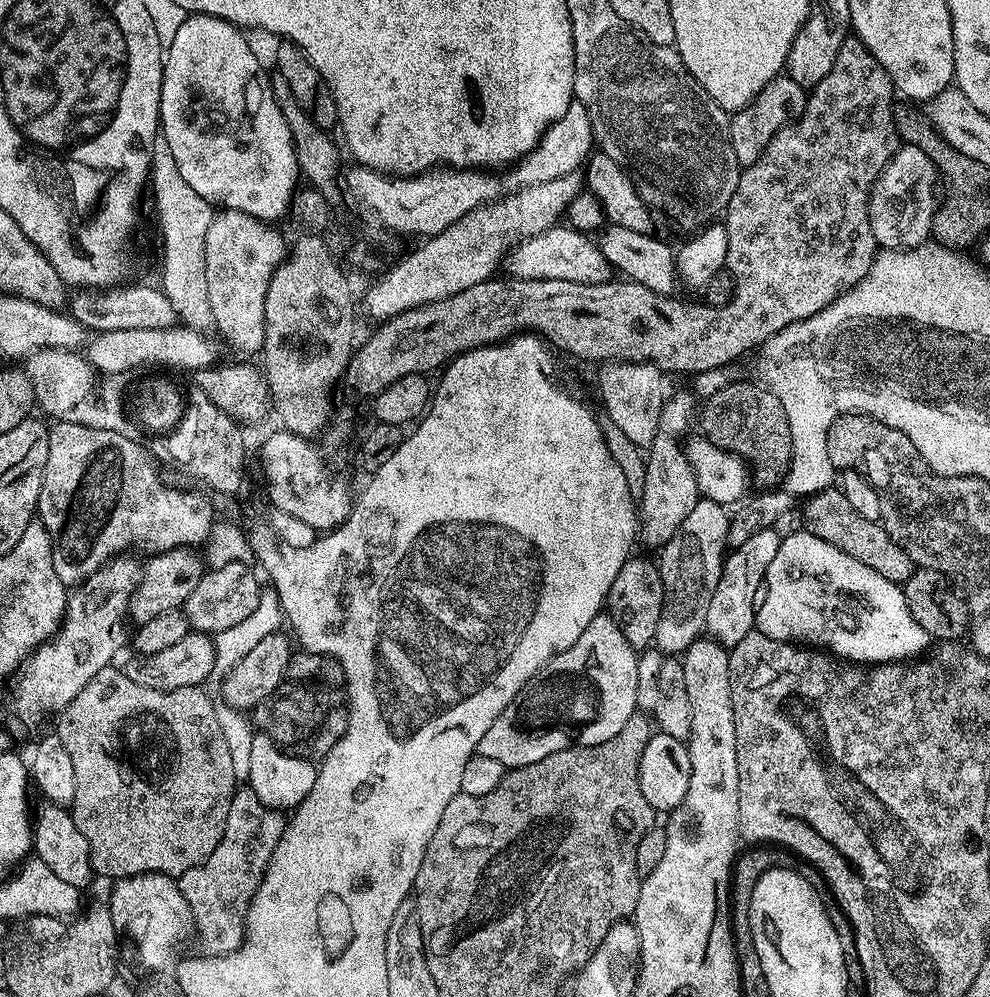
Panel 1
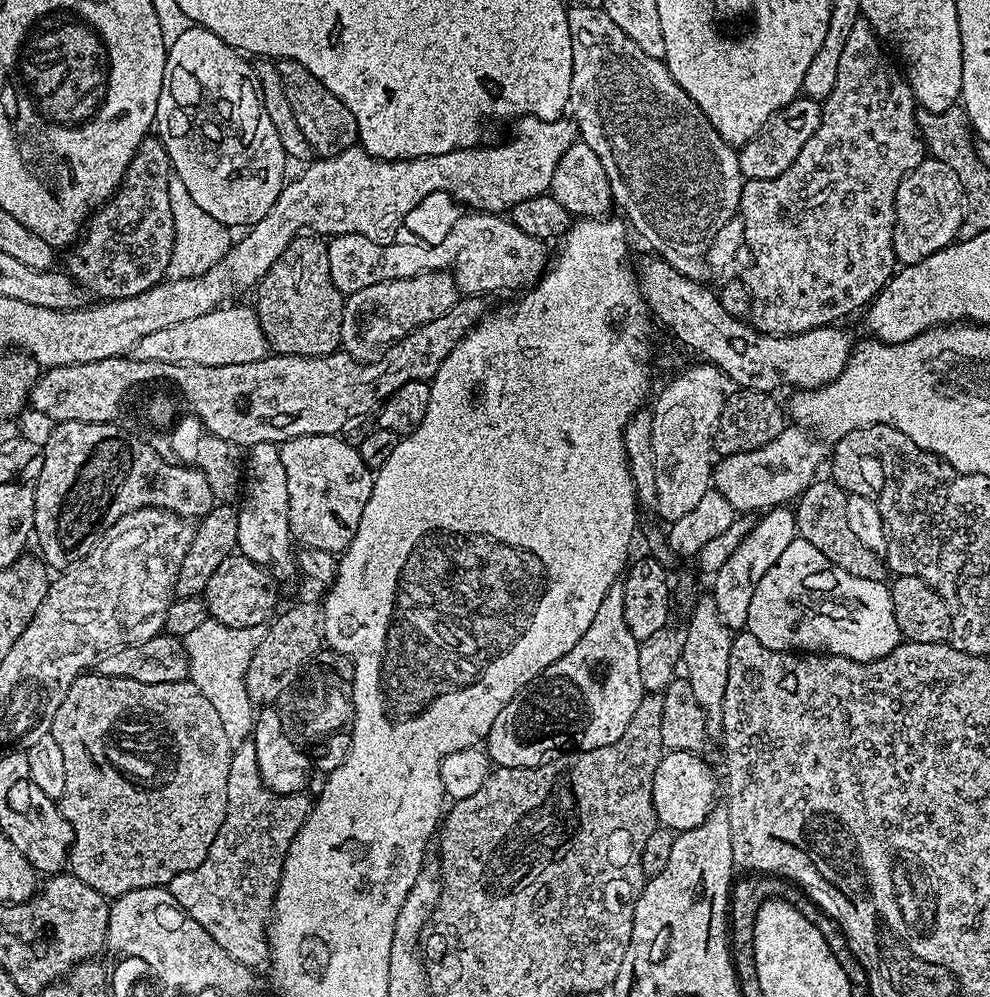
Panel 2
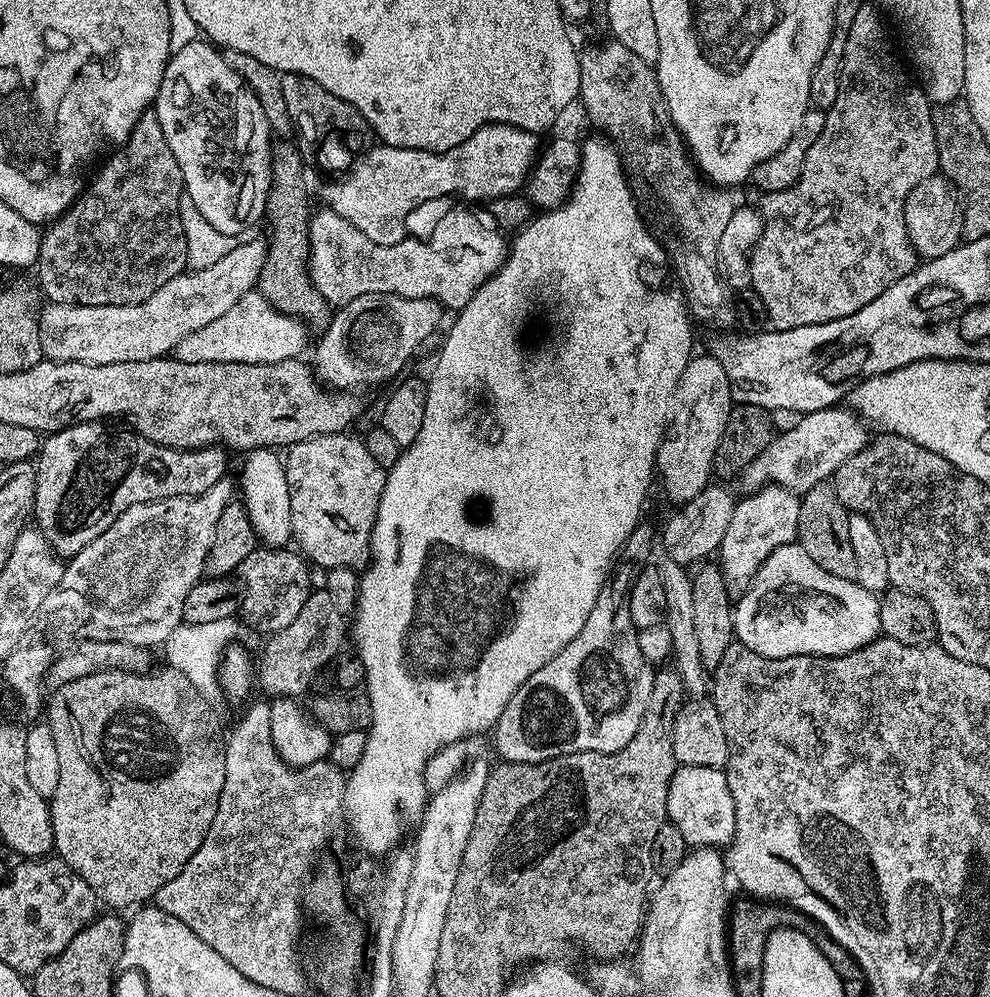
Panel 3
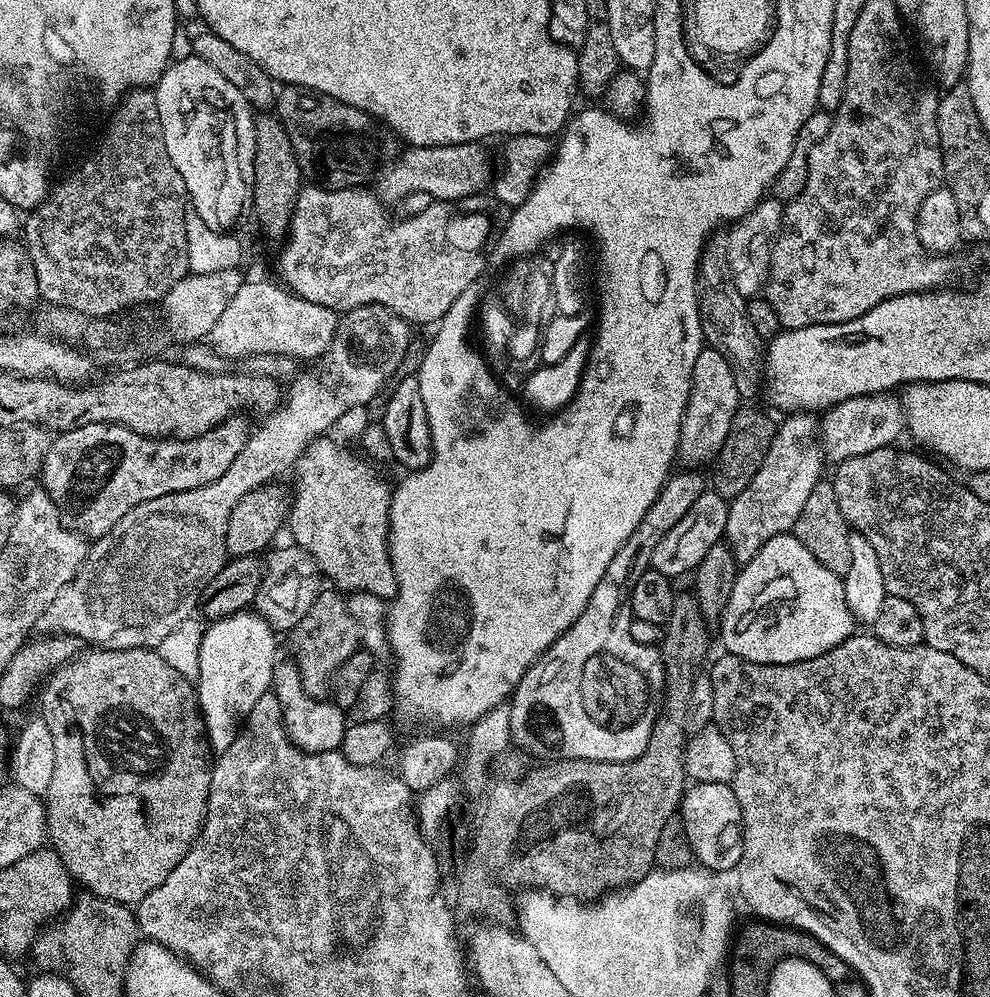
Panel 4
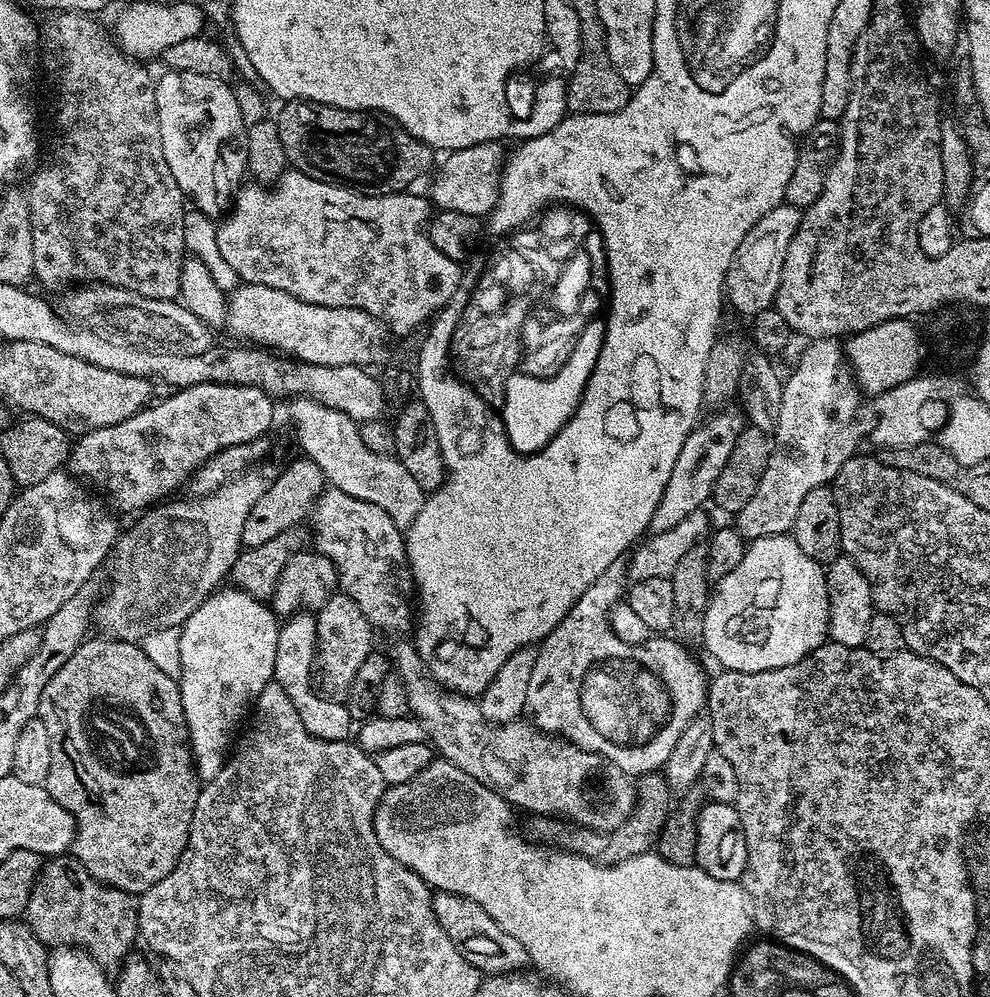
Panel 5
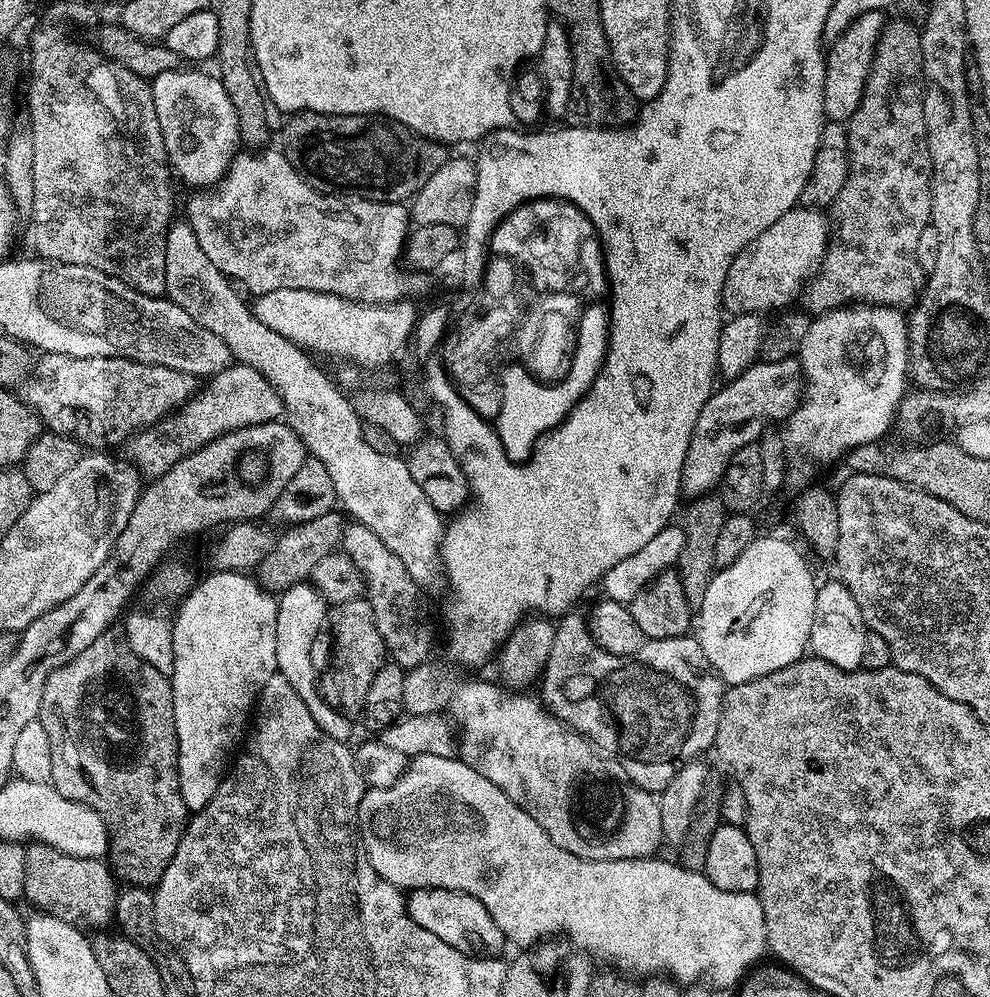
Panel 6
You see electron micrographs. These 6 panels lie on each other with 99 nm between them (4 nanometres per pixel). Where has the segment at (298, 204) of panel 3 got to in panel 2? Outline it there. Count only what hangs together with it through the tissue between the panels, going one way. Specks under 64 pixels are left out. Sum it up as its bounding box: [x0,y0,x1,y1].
[254,234,346,356]

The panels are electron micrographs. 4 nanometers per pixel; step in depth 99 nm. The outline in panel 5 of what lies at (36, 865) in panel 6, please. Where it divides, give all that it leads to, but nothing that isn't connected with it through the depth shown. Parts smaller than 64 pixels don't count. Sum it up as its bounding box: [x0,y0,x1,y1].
[22,854,138,970]

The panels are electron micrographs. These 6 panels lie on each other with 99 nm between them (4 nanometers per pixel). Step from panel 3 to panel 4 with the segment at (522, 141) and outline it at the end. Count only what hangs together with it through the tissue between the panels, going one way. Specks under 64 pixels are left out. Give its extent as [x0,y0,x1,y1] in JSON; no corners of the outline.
[374,142,494,205]

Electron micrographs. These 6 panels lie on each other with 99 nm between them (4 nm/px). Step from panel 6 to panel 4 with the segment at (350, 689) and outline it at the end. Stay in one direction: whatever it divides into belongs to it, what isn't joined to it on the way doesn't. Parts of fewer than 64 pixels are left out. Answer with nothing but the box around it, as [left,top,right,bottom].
[290,591,361,698]

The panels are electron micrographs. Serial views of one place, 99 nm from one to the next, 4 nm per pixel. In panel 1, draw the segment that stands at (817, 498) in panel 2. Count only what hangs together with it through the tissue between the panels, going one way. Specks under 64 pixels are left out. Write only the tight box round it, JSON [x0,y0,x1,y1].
[803,487,914,586]

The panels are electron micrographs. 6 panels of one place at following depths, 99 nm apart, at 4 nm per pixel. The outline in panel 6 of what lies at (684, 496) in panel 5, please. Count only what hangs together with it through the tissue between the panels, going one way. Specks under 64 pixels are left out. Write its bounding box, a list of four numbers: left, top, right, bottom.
[680,355,802,498]

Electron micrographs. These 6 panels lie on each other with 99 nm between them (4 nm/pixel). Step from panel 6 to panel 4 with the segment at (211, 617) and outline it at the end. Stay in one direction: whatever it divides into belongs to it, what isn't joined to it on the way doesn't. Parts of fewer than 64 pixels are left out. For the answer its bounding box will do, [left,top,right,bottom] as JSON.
[194,610,278,754]

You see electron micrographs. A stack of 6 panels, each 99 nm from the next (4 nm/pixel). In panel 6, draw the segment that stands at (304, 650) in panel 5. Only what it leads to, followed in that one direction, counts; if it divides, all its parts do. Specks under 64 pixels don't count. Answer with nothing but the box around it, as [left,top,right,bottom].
[276,582,353,742]

